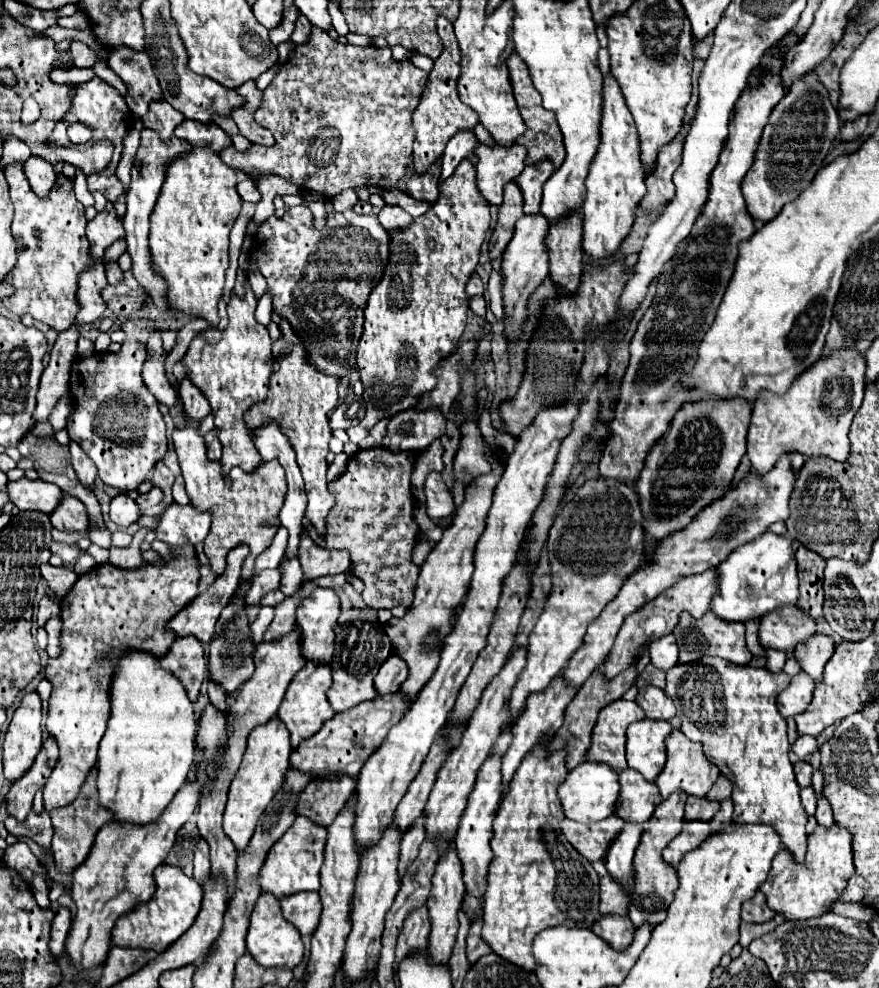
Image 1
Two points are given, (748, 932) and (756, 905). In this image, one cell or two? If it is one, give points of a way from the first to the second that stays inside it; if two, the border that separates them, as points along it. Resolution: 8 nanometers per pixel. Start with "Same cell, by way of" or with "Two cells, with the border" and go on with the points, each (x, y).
Two cells, with the border (742, 922), (754, 924), (768, 923), (775, 918), (775, 914)

